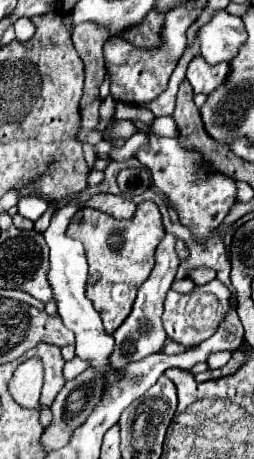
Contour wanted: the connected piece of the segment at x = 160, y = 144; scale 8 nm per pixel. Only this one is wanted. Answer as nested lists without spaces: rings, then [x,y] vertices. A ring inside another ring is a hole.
[[[146,131],[148,145],[140,147],[134,157],[152,171],[152,181],[164,193],[166,205],[178,213],[178,219],[194,235],[196,243],[206,243],[214,229],[224,221],[230,207],[236,203],[236,181],[220,173],[212,173],[198,153],[184,151],[178,139],[160,137]]]

